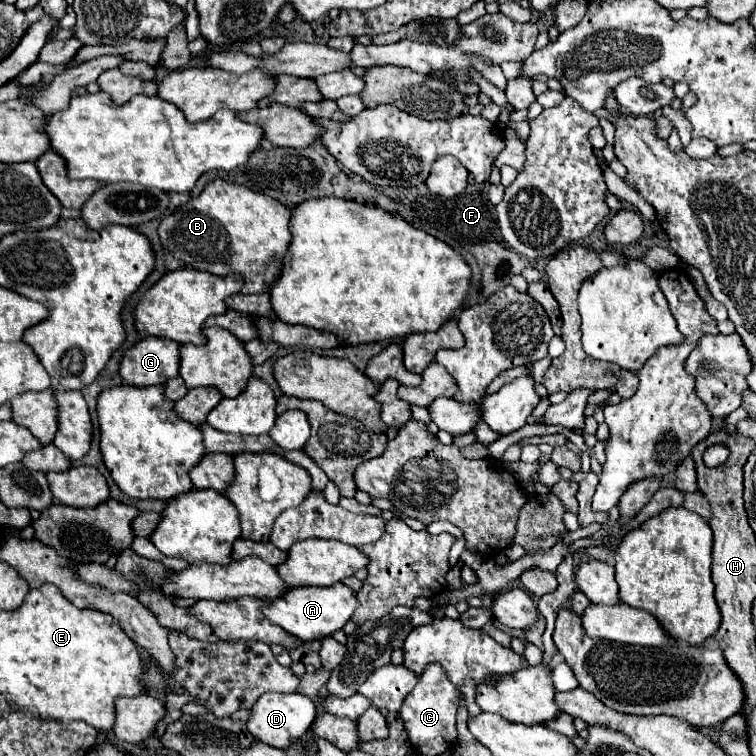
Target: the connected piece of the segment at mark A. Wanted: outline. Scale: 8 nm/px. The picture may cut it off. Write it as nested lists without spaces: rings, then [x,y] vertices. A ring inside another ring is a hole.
[[[337,582],[333,586],[321,588],[321,586],[301,586],[291,588],[281,598],[267,602],[263,608],[263,614],[289,634],[309,642],[309,640],[321,640],[325,636],[331,636],[337,630],[343,630],[343,626],[349,622],[353,612],[357,610],[357,596],[355,592],[345,586],[343,582]]]

